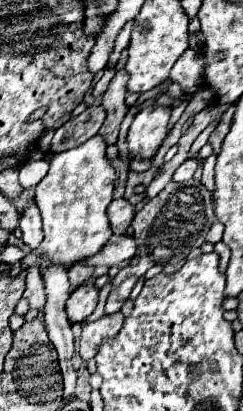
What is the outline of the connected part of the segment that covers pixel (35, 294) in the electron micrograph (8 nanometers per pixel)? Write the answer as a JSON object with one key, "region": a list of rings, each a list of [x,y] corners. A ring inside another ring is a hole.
{"region":[[[28,267],[24,297],[30,303],[30,309],[38,309],[38,311],[44,309],[44,305],[46,305],[46,291],[44,291],[44,279],[42,279],[38,267]]]}

